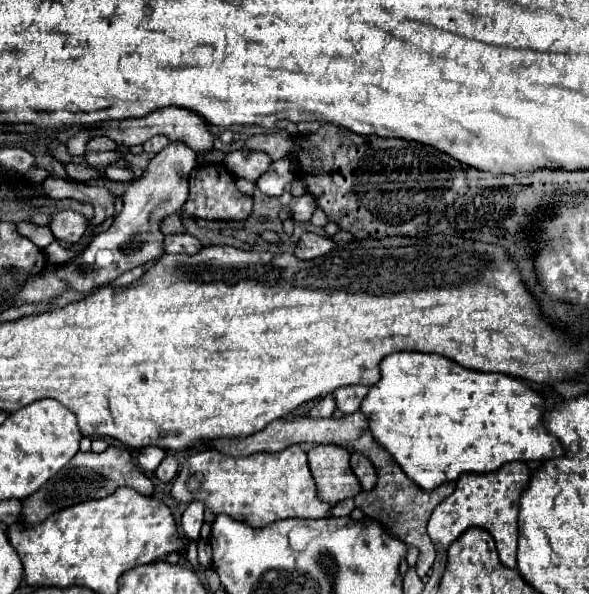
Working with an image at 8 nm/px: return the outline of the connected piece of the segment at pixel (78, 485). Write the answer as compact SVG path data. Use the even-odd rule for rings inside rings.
M110 445L104 453L92 453L92 451L82 453L80 451L44 487L40 487L34 495L24 499L24 503L22 503L24 509L20 513L20 523L24 521L24 523L30 523L30 527L34 527L34 525L42 523L46 517L50 517L52 513L58 513L66 507L82 503L82 501L108 497L118 487L132 487L142 495L152 495L152 491L154 491L152 481L138 469L138 465L134 465L132 455L126 447Z

